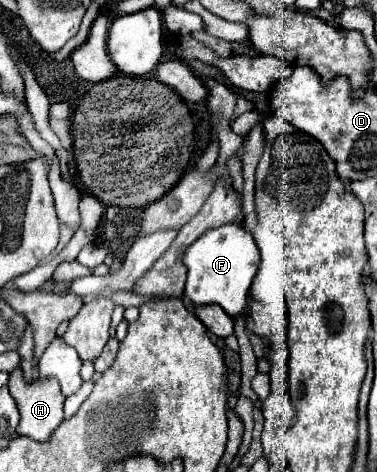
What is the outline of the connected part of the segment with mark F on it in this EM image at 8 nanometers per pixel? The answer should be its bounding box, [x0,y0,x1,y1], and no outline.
[182,222,260,316]

